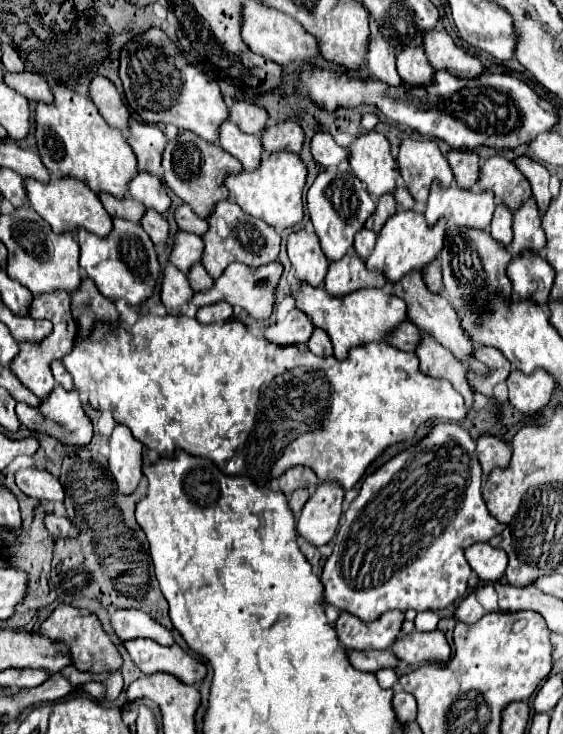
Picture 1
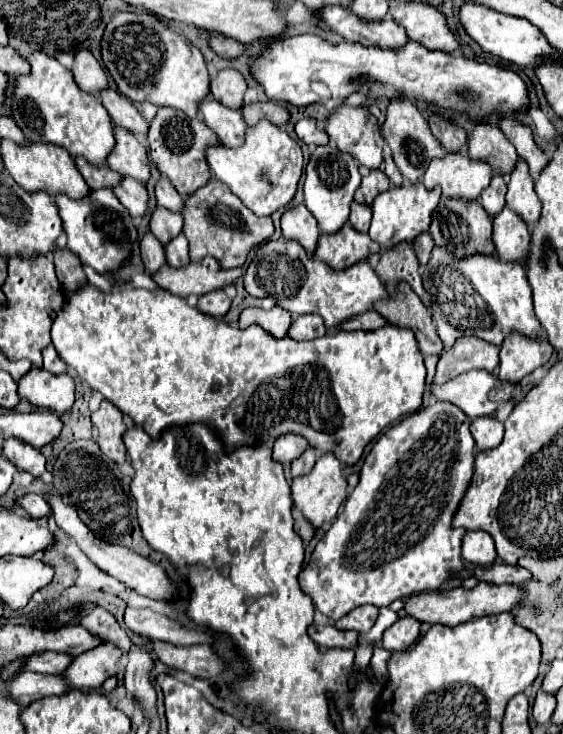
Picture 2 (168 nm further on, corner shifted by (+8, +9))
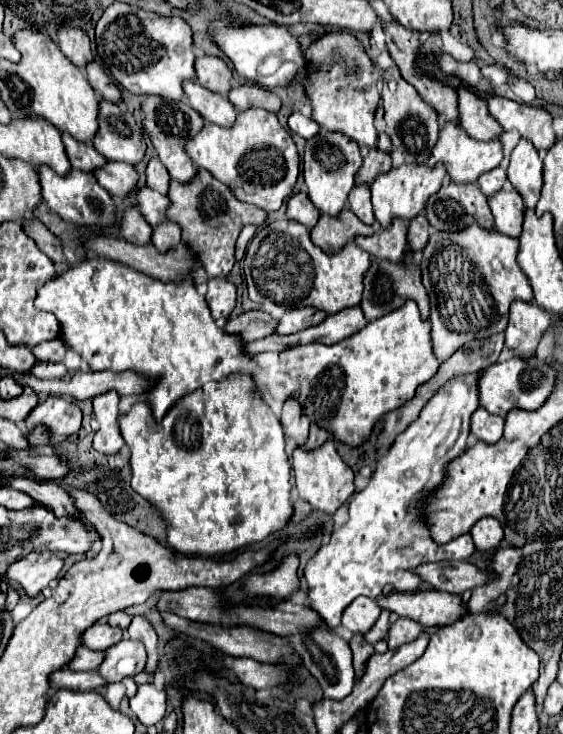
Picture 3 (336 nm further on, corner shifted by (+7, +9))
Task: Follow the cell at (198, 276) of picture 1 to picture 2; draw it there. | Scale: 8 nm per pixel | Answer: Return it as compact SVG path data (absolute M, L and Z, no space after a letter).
M180 234L178 238L174 238L166 248L166 260L172 268L182 268L190 264L190 256L188 256L188 240L184 238L184 234Z

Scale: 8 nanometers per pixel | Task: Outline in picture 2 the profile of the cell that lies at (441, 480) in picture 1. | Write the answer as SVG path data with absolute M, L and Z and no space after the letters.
M436 402L410 414L382 434L362 464L360 482L348 494L330 530L316 544L312 564L300 574L300 588L312 598L316 610L332 620L340 620L364 604L390 606L398 598L438 590L456 572L464 570L460 544L466 530L454 528L452 518L472 480L474 456L470 420L460 408L450 406L450 402Z

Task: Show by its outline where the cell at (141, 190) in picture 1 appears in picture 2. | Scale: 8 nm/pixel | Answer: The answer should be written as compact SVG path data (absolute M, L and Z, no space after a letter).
M114 128L114 134L116 134L116 148L108 156L108 166L122 176L146 184L150 180L146 148L138 142L134 134L128 134L128 130Z

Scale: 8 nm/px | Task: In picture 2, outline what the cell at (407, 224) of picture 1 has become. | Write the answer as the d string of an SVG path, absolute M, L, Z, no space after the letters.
M422 182L418 184L404 184L400 188L390 188L384 194L378 194L372 202L372 226L370 238L378 242L384 250L398 246L400 242L414 242L420 234L428 232L432 212L436 210L440 200L440 190L426 190Z

